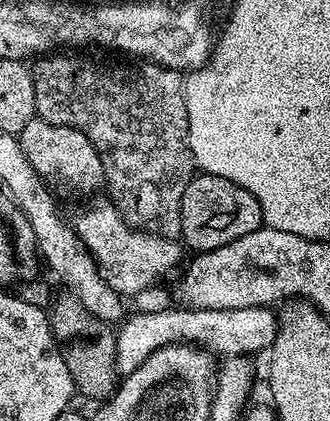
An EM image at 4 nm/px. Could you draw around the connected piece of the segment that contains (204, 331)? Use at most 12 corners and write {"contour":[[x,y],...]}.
{"contour":[[181,306],[130,316],[115,365],[132,373],[165,345],[217,356],[270,349],[270,308]]}

